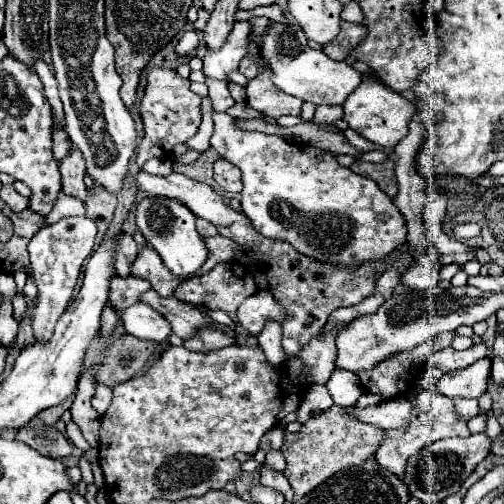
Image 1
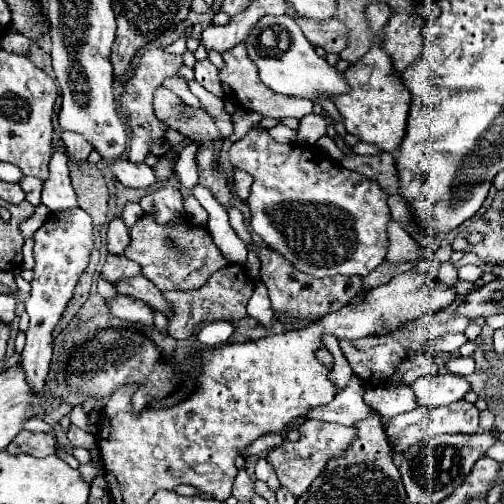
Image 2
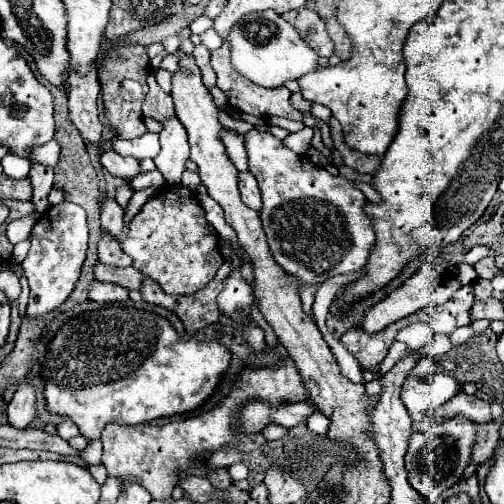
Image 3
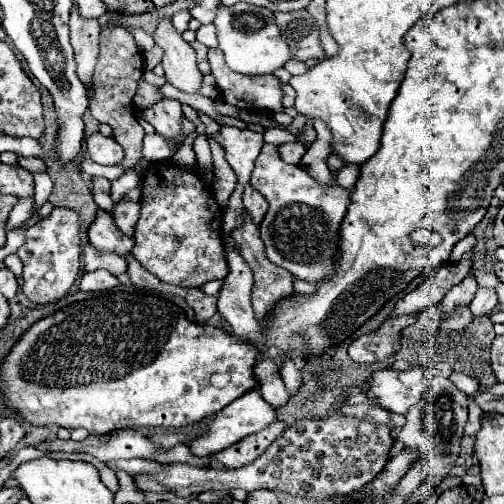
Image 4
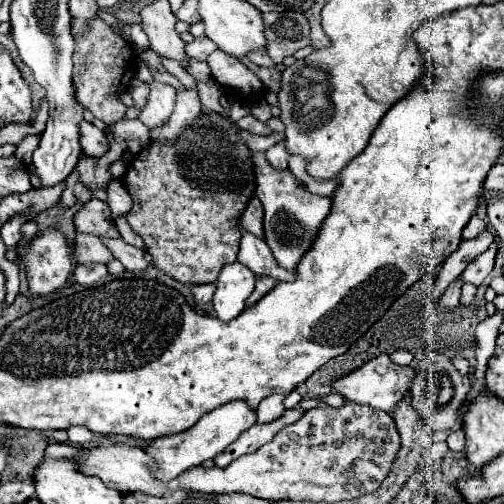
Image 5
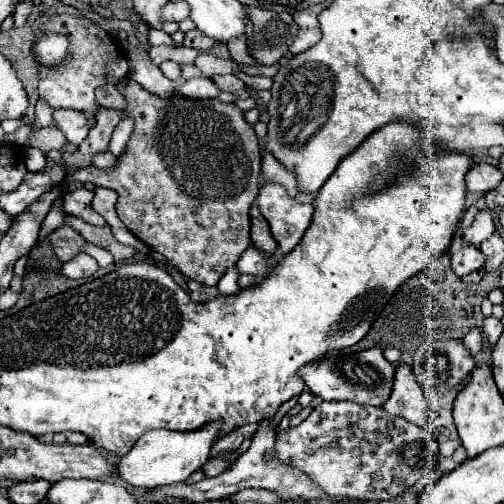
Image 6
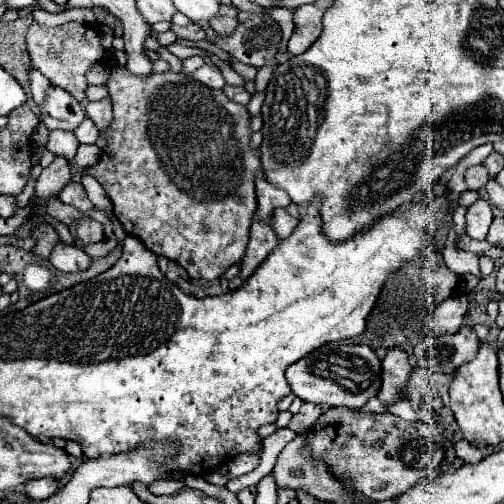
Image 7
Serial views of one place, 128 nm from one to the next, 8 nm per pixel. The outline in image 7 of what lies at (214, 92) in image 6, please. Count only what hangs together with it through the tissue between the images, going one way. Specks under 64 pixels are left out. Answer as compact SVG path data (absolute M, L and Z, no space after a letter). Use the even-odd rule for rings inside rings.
M204 64L202 68L198 68L192 76L196 76L196 80L200 80L202 84L206 84L208 88L222 88L226 82L222 78L220 68L212 66L212 64Z

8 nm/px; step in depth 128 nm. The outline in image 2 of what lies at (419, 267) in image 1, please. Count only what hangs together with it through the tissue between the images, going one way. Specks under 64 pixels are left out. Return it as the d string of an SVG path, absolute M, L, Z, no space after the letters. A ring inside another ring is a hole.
M442 262L438 270L438 280L446 282L448 286L454 286L458 282L458 270L450 262Z

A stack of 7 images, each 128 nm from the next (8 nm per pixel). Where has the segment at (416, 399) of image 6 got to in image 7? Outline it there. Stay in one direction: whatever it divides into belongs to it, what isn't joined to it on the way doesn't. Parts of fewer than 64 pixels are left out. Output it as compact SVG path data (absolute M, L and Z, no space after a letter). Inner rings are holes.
M398 346L388 348L386 358L380 364L382 364L382 386L378 392L378 400L390 408L394 396L400 390L408 398L408 382L406 380L412 372L412 366L408 362L408 354Z

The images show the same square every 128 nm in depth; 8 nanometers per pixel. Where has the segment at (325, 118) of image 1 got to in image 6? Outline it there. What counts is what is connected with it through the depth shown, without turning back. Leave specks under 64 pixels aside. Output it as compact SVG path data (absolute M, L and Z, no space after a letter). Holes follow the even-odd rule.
M264 152L264 156L262 156L262 176L264 176L264 182L282 184L292 198L298 194L296 176L292 176L292 172L286 172L284 168L280 168L280 164L276 164L276 160L272 160L272 156L268 152Z

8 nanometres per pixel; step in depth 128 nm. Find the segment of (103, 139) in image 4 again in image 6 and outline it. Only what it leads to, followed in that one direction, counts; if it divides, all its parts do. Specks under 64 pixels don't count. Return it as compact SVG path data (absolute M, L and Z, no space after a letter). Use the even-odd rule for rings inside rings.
M58 108L58 110L52 112L52 118L54 118L56 126L64 132L64 136L66 136L68 142L80 146L84 142L84 138L88 136L88 126L86 126L84 112Z

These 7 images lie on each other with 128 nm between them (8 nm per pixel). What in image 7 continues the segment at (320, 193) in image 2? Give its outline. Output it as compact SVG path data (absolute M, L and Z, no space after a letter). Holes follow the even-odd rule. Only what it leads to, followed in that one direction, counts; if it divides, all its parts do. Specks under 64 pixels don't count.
M278 208L278 210L274 212L272 228L276 230L276 234L278 234L280 238L290 236L290 234L292 234L292 230L296 228L296 224L298 224L298 220L296 220L296 218L292 218L284 208Z

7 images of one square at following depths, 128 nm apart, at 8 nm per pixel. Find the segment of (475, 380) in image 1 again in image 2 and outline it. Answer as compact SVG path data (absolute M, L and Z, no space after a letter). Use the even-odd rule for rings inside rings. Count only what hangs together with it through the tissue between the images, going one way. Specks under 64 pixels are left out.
M436 374L422 376L412 384L416 394L416 404L424 408L438 408L462 400L470 388L464 376L458 374Z

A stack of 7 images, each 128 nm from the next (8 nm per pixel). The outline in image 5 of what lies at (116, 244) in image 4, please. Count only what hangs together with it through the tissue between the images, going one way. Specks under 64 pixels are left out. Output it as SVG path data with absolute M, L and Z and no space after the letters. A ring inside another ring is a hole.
M90 198L74 214L74 226L78 232L86 232L86 234L94 234L94 236L120 238L114 222L110 218L110 208L106 206L106 202L100 202L96 198Z

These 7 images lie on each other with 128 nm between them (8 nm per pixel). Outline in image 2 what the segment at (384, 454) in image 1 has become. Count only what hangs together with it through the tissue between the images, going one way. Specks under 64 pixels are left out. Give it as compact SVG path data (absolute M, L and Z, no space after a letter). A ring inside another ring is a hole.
M458 400L454 404L448 404L446 408L434 408L434 410L418 406L410 412L404 412L400 416L390 418L386 422L386 432L388 432L388 438L396 436L396 444L400 444L400 454L402 454L412 444L418 444L420 440L424 440L428 436L436 436L438 432L448 432L448 434L476 432L478 430L478 416L480 416L480 410L474 404L466 402L466 400Z

